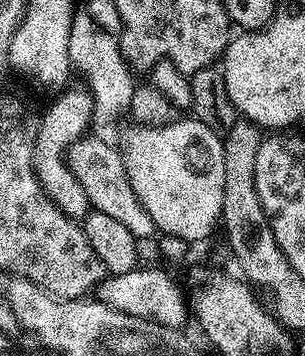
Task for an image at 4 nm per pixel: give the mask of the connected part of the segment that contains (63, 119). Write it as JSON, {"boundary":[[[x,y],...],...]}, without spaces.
{"boundary":[[[70,85],[57,96],[58,99],[43,115],[40,115],[38,136],[34,142],[34,172],[46,190],[46,196],[70,219],[81,221],[92,210],[84,185],[70,171],[66,153],[71,144],[87,134],[94,118],[94,96],[85,86]]]}

